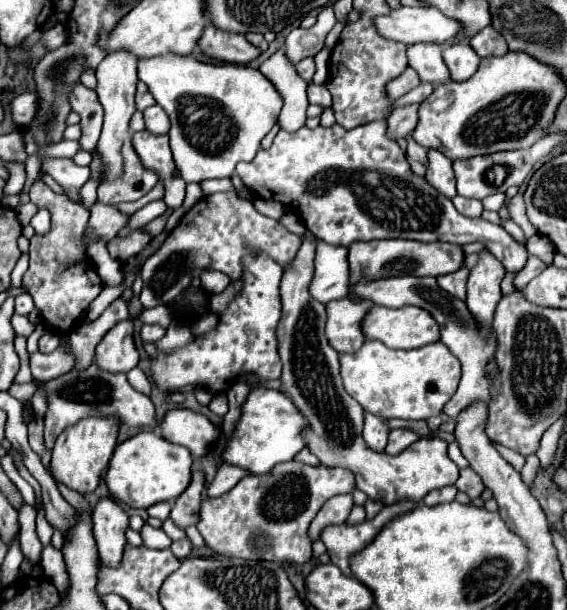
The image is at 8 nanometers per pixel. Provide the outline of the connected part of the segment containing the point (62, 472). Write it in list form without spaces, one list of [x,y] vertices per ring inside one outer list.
[[[109,415],[109,417],[85,417],[85,419],[77,421],[75,425],[67,427],[57,437],[55,447],[53,447],[51,471],[53,471],[55,479],[65,483],[73,491],[91,493],[97,487],[103,471],[107,469],[111,453],[113,453],[113,449],[117,445],[119,427],[121,427],[121,421],[117,419],[117,415]]]

